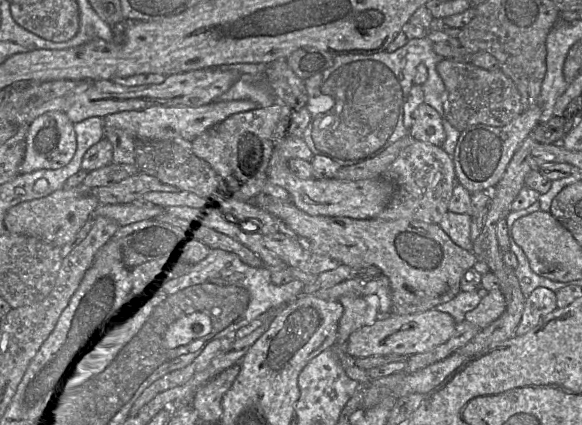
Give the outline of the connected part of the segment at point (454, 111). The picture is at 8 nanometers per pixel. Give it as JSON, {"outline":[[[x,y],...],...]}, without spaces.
{"outline":[[[442,59],[436,65],[438,74],[448,92],[444,112],[448,122],[462,132],[473,125],[503,127],[523,110],[521,96],[514,82],[500,69],[489,71],[470,63],[459,63]]]}

